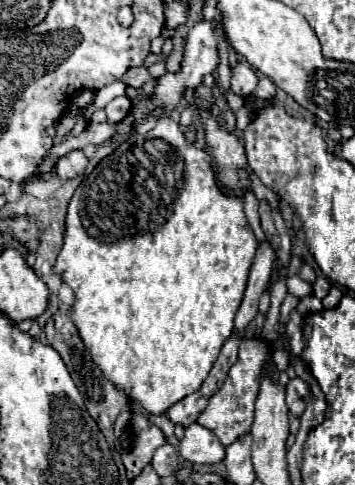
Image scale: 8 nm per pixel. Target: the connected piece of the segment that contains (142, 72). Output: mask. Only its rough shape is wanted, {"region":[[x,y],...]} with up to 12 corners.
{"region":[[147,66],[129,68],[121,78],[127,86],[141,88],[151,80]]}

